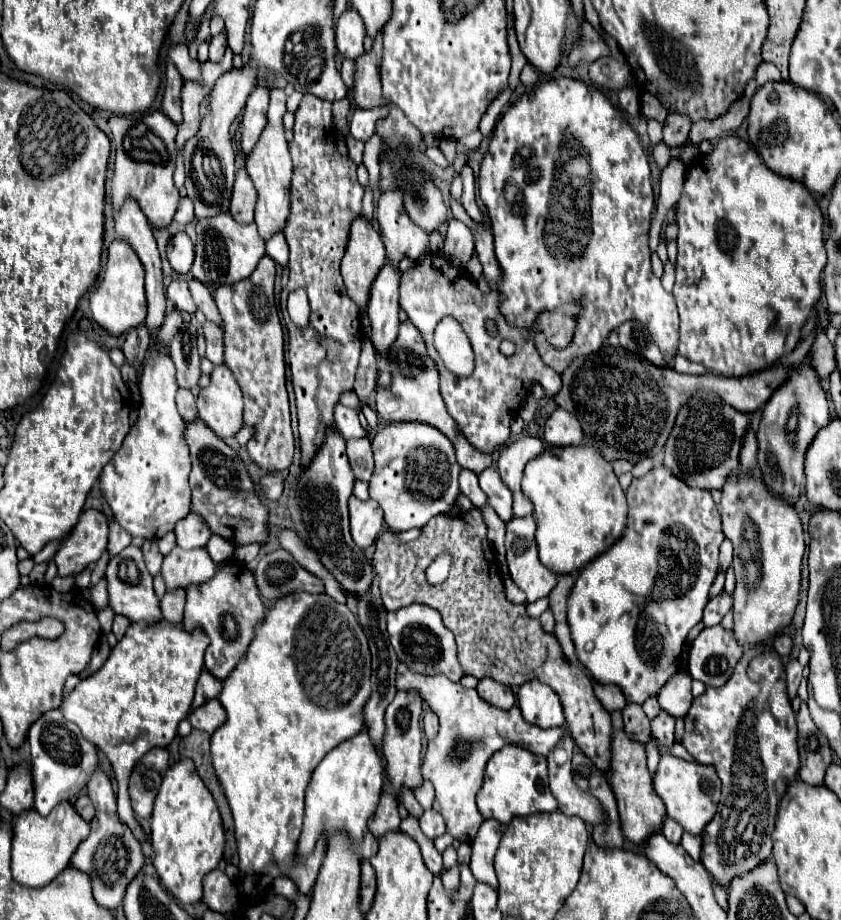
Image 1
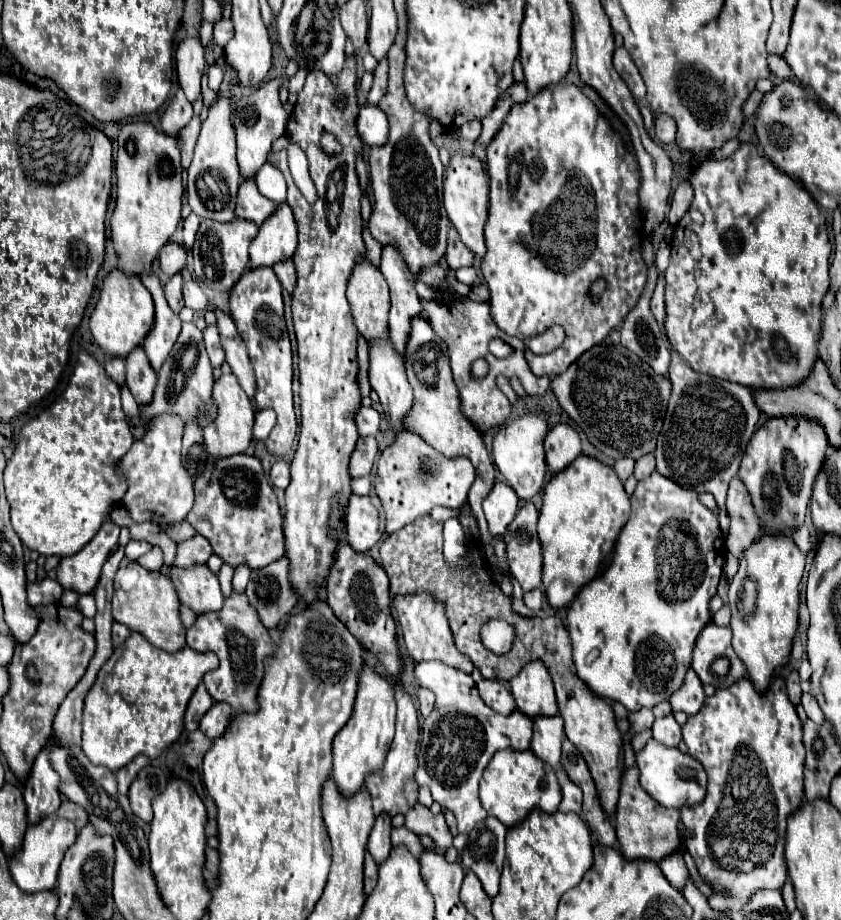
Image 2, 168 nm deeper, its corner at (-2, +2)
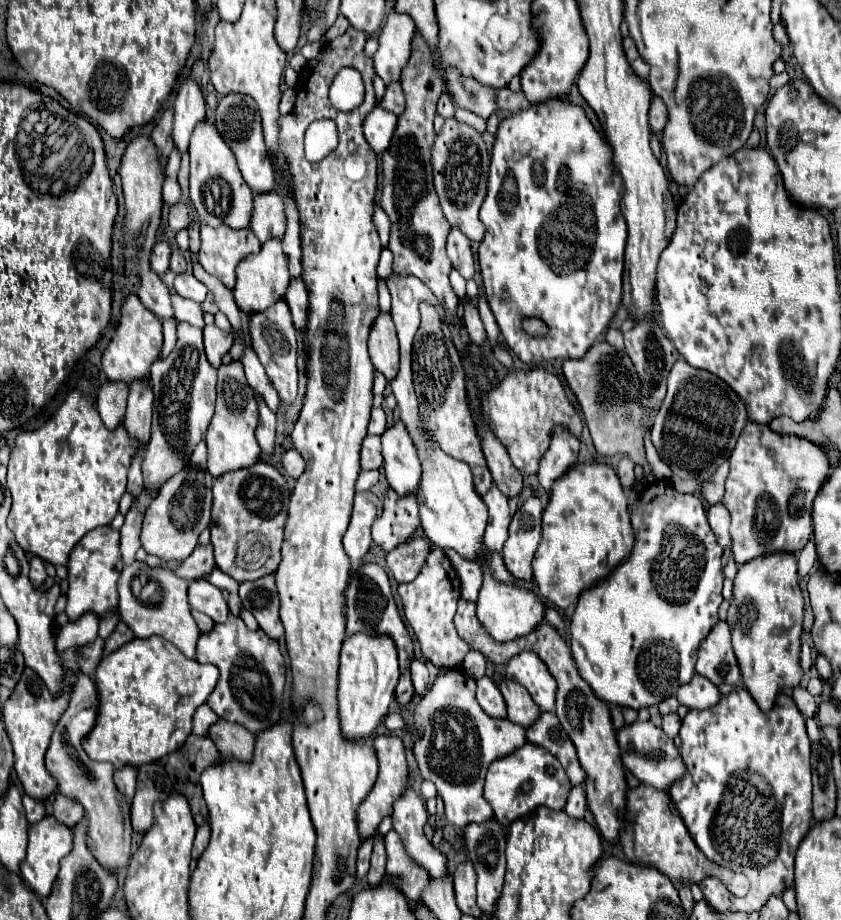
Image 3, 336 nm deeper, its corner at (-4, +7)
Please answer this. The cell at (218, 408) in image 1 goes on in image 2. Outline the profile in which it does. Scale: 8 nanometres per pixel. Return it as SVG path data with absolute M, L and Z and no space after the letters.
M221 375L215 381L213 387L213 397L219 405L219 415L213 423L203 427L203 437L205 437L205 447L209 451L211 457L215 459L225 459L237 453L245 453L247 447L253 441L253 421L255 421L255 411L251 409L251 401L249 397L243 393L243 389L239 389L239 383L235 381L233 375Z

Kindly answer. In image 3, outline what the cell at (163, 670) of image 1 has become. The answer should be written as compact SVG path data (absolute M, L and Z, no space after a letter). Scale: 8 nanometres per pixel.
M159 636L133 638L125 644L125 648L103 656L95 672L97 692L101 692L101 716L97 716L97 728L93 728L93 732L85 738L85 752L91 760L111 762L115 768L121 768L125 764L149 764L181 748L191 734L191 718L195 708L209 698L217 678L219 668L215 664L200 664L195 659L188 659L173 644Z

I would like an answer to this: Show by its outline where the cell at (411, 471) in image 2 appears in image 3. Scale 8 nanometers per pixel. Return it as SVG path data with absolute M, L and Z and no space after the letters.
M391 488L383 500L383 514L373 524L373 542L385 552L405 542L419 528L419 508L415 496L397 496Z

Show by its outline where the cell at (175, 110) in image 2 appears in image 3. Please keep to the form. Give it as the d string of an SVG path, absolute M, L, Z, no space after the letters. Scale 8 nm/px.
M167 108L161 116L161 120L157 122L153 134L151 134L151 140L155 142L155 146L159 148L161 156L169 158L169 152L173 148L173 136L171 136L171 130L173 130L173 108Z

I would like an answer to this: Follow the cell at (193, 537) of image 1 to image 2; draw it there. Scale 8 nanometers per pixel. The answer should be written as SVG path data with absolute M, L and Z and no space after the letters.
M197 535L197 537L177 545L177 555L175 555L175 561L171 563L171 567L187 569L193 565L203 565L209 561L211 553L213 553L211 543L203 535Z

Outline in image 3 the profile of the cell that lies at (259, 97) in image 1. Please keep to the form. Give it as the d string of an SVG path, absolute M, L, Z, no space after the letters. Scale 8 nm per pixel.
M229 94L219 98L219 106L215 112L215 124L227 144L233 148L237 156L237 164L241 170L243 180L249 184L253 192L269 192L273 190L273 172L267 158L267 148L263 140L263 128L261 128L261 114L257 108L257 102L251 96L241 94Z

